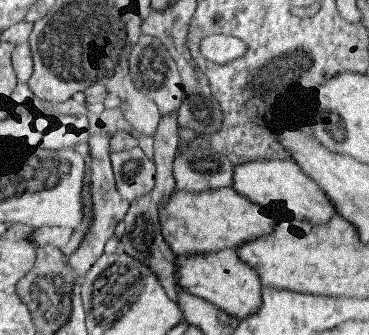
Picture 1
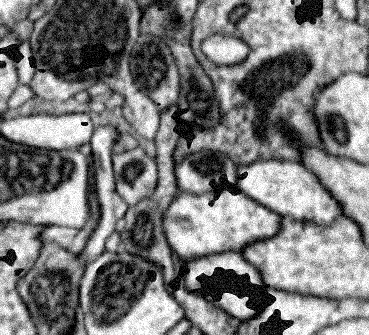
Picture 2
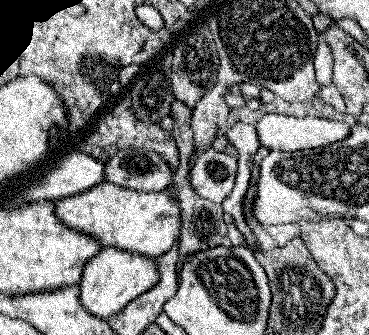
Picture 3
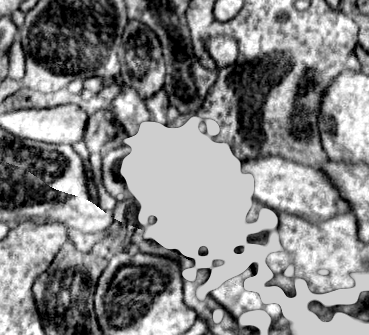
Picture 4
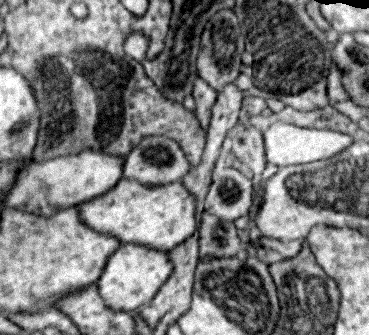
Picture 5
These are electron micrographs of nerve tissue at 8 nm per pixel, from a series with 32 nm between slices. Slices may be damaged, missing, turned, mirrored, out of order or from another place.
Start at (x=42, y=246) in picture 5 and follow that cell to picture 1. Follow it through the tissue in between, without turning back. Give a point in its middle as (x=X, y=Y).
(x=328, y=260)

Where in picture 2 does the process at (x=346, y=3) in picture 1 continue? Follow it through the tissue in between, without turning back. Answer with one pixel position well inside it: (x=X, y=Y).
(x=346, y=5)

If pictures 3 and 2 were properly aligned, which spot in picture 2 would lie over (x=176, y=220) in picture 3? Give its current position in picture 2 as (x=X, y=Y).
(x=172, y=223)

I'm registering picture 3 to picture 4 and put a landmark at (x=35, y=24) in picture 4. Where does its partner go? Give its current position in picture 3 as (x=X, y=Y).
(x=301, y=25)

